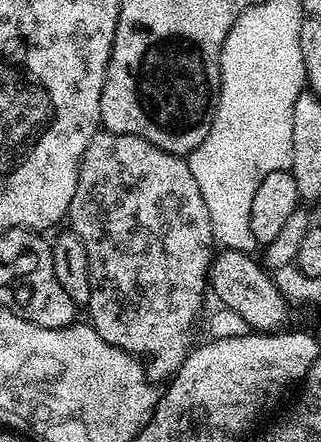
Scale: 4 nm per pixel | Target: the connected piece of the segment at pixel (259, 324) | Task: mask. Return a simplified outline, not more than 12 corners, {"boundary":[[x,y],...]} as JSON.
{"boundary":[[235,249],[209,288],[251,330],[281,330],[288,308],[267,270]]}

